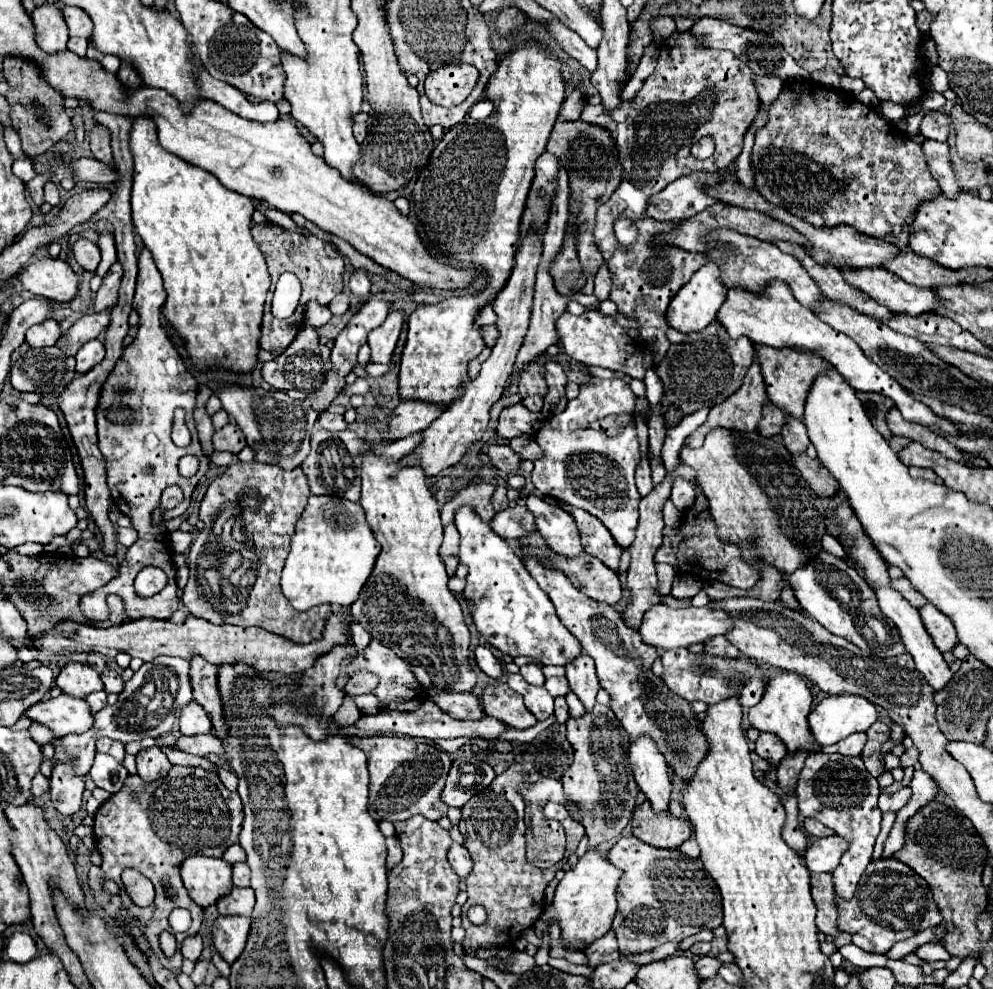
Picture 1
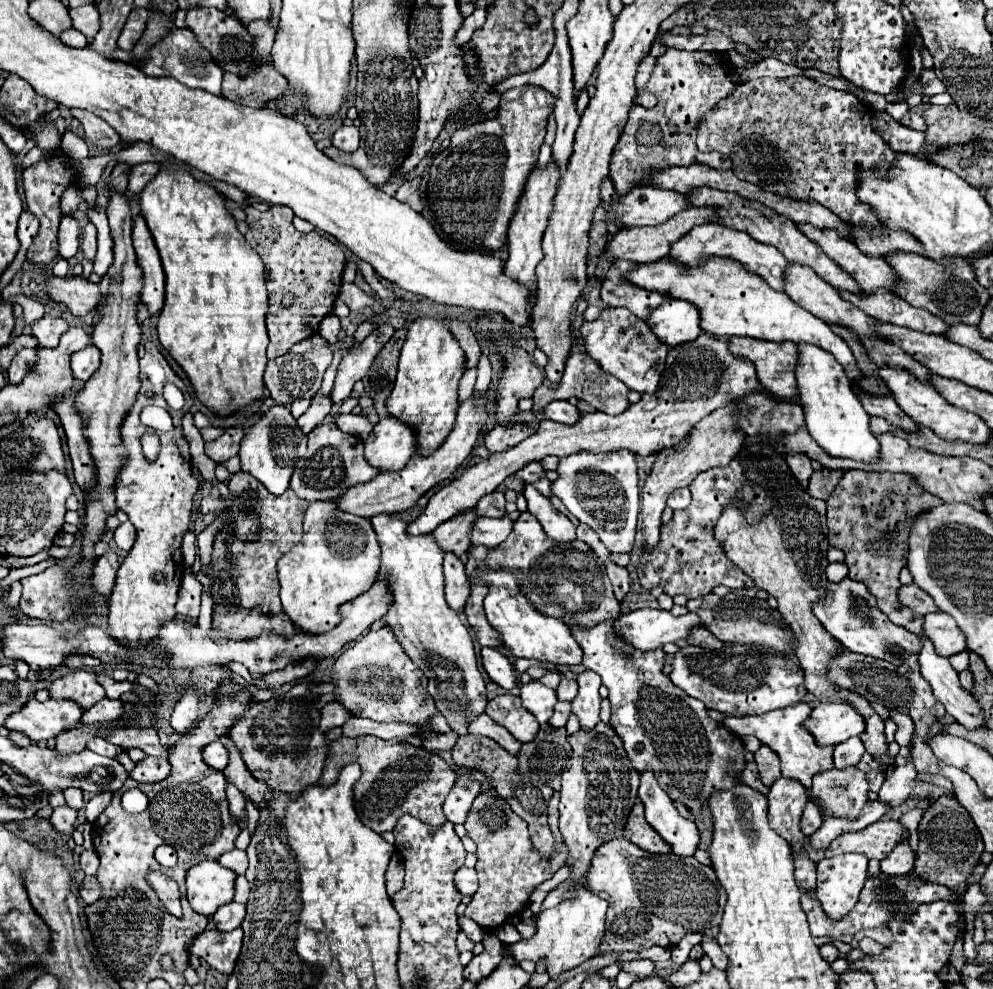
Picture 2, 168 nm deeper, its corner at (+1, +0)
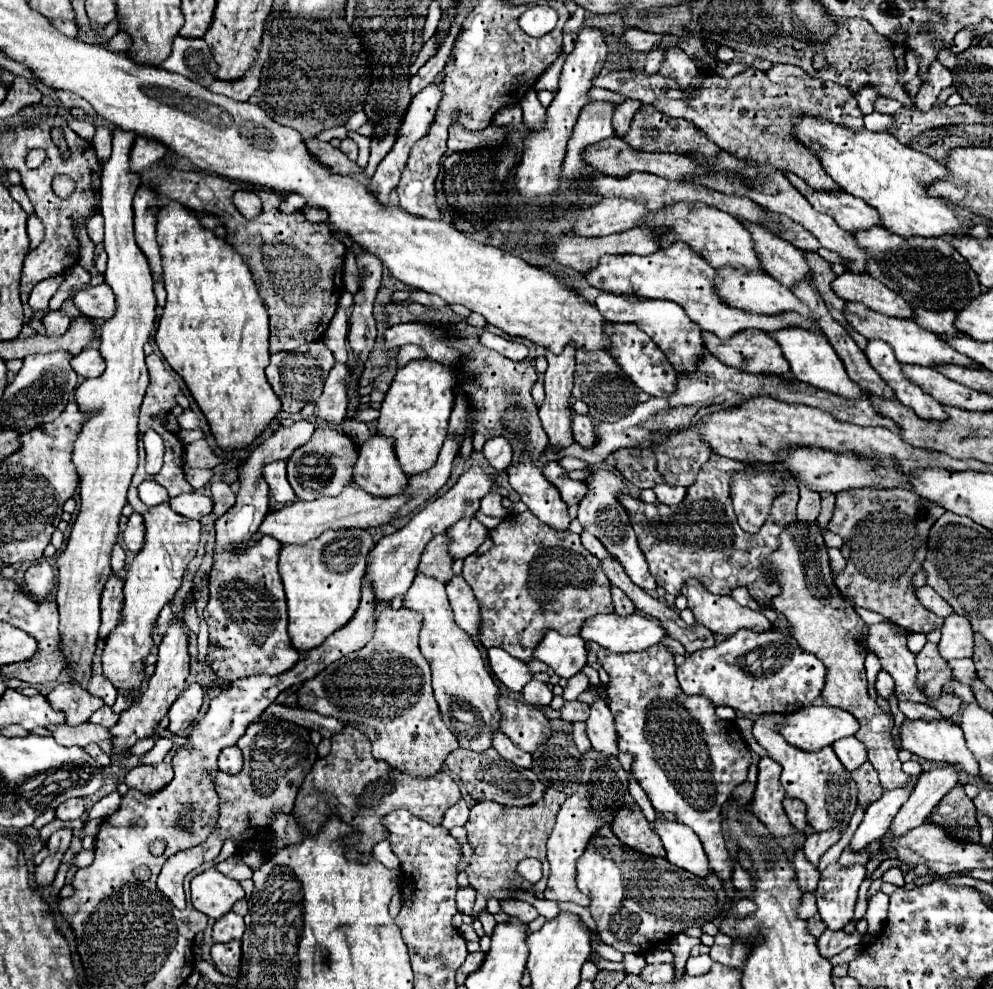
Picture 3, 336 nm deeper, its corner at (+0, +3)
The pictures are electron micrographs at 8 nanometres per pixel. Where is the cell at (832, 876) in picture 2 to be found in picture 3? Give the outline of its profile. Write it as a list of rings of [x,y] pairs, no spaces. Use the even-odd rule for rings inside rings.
[[[832,864],[822,872],[816,890],[816,904],[820,920],[828,930],[842,930],[854,918],[856,896],[864,878],[864,866],[842,868]]]

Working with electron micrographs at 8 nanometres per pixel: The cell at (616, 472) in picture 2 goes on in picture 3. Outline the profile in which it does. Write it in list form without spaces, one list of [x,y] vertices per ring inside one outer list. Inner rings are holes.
[[[598,468],[598,470],[592,470],[592,474],[590,474],[590,478],[586,482],[588,482],[588,494],[582,498],[580,508],[578,508],[580,524],[584,526],[584,530],[594,534],[604,544],[608,554],[622,564],[624,572],[632,578],[634,584],[644,586],[644,590],[656,590],[658,588],[656,578],[648,572],[648,564],[646,564],[644,554],[638,548],[634,530],[630,526],[630,520],[628,520],[628,512],[616,500],[616,492],[628,492],[628,488],[624,486],[620,474],[614,472],[614,470]]]

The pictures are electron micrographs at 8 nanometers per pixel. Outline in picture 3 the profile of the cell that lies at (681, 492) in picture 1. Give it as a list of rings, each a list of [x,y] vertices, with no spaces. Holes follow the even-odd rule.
[[[656,484],[654,486],[654,494],[662,504],[680,504],[682,498],[686,496],[686,488],[682,486],[668,486],[668,484]]]

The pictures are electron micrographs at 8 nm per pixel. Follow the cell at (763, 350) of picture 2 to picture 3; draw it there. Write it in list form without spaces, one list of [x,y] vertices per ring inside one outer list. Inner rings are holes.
[[[744,330],[726,340],[720,340],[718,336],[714,336],[710,332],[702,332],[702,340],[704,340],[704,348],[708,348],[708,352],[712,352],[712,356],[716,356],[720,362],[724,362],[728,366],[736,366],[738,370],[752,372],[752,374],[778,374],[778,376],[784,376],[790,372],[790,366],[788,366],[786,358],[782,356],[780,346],[776,344],[774,338],[770,338],[762,330]]]

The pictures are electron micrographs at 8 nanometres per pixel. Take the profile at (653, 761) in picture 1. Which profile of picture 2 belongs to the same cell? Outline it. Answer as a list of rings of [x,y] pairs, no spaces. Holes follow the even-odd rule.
[[[641,771],[639,797],[645,805],[649,825],[673,847],[675,855],[693,855],[699,845],[697,825],[679,815],[671,797],[659,787],[653,771]]]

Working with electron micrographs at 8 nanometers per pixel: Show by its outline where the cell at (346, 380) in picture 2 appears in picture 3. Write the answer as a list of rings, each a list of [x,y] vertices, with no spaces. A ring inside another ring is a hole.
[[[336,364],[324,384],[324,390],[320,398],[306,408],[302,408],[302,418],[322,418],[330,424],[342,424],[344,414],[346,414],[346,376],[348,376],[348,366]]]

